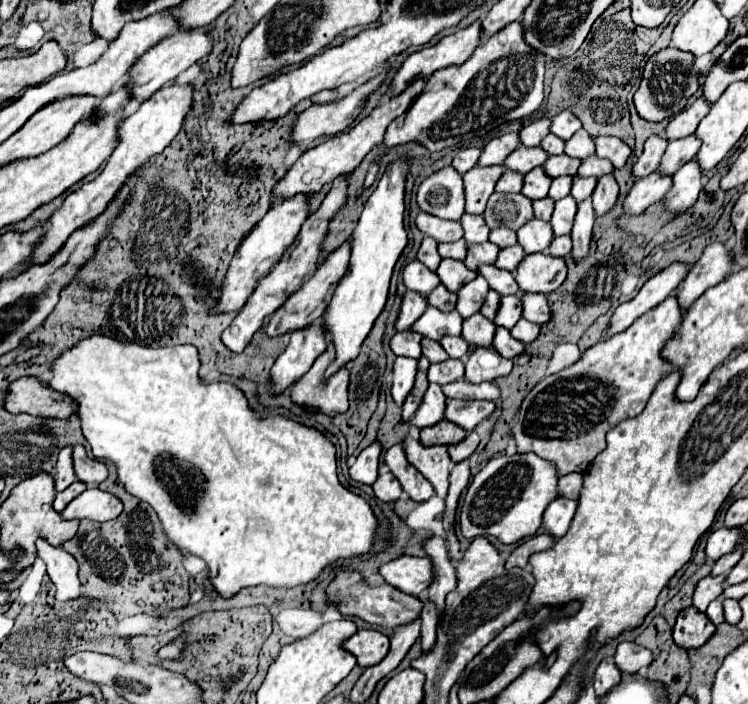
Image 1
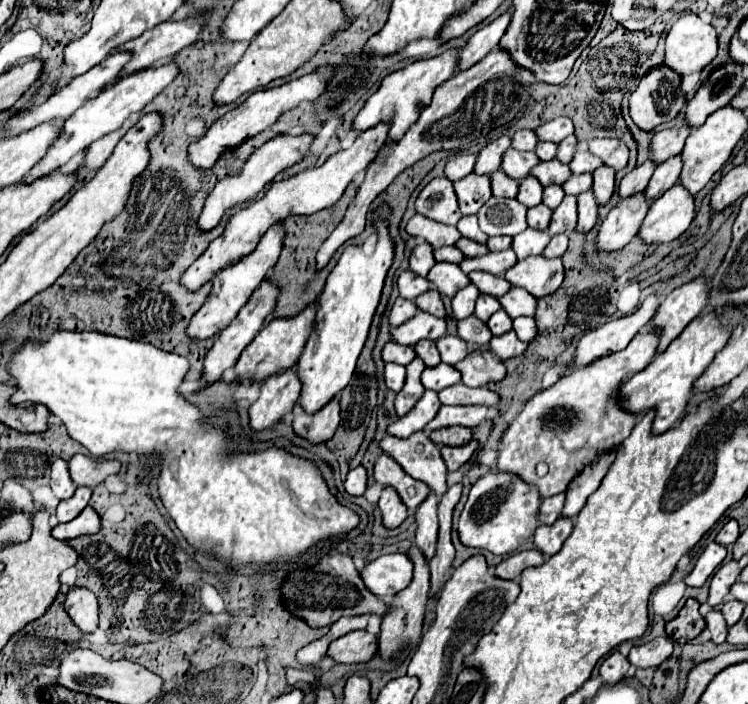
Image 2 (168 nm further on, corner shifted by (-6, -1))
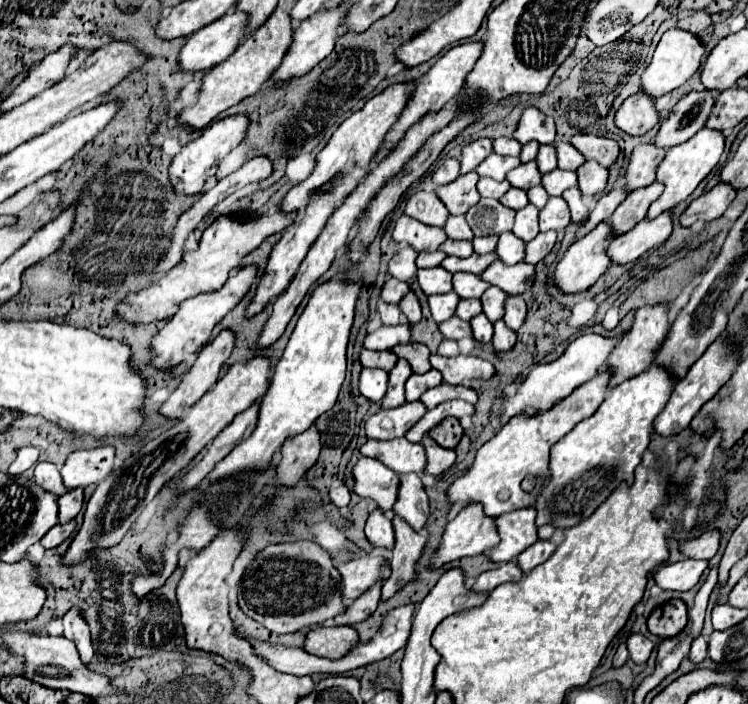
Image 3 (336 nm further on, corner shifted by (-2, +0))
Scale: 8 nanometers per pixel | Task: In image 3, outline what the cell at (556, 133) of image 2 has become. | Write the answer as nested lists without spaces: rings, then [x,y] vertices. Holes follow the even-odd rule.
[[[526,108],[518,122],[514,138],[522,144],[530,140],[538,140],[540,144],[552,144],[556,138],[556,122],[554,118],[544,116],[536,108]]]

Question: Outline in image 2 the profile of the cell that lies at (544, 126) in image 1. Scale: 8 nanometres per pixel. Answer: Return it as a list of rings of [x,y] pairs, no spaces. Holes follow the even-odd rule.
[[[530,129],[516,131],[510,139],[512,139],[512,149],[518,149],[518,151],[534,151],[536,143],[538,143],[536,133]]]

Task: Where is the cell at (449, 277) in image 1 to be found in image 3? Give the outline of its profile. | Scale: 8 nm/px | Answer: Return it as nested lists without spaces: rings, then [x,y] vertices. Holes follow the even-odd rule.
[[[424,268],[418,270],[418,282],[420,288],[430,296],[430,294],[446,294],[452,290],[452,272],[446,268]]]

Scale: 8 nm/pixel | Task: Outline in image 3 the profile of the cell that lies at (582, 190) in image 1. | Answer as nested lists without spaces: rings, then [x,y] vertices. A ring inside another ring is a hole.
[[[552,170],[550,174],[544,174],[542,186],[550,196],[562,196],[564,190],[576,186],[576,172],[566,172],[566,170]]]

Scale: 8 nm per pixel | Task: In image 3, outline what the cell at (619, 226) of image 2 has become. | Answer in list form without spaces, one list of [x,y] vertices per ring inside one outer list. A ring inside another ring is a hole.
[[[600,222],[588,236],[576,240],[556,266],[554,282],[564,292],[580,292],[590,288],[610,266],[608,244],[614,240],[608,222]]]

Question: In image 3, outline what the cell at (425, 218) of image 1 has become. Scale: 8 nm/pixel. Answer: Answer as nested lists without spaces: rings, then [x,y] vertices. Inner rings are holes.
[[[404,214],[396,222],[392,238],[396,242],[410,244],[412,248],[416,248],[416,252],[422,252],[422,250],[432,252],[432,250],[438,250],[438,246],[446,242],[448,236],[444,236],[444,228],[432,228],[432,226],[420,224],[418,220],[412,220],[410,216]]]

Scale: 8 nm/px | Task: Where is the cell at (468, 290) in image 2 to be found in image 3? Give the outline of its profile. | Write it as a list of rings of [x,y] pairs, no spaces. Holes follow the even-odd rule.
[[[448,292],[448,294],[428,296],[428,302],[430,302],[432,318],[436,322],[444,322],[444,320],[448,320],[448,318],[452,318],[456,314],[456,304],[460,302],[460,298],[454,292]]]

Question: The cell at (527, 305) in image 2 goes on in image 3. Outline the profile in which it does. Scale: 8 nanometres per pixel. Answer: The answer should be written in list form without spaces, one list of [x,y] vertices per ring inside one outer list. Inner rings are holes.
[[[490,286],[484,296],[480,298],[482,300],[482,308],[484,308],[484,314],[496,322],[496,320],[502,320],[504,318],[504,300],[508,298],[506,292],[500,292],[500,288],[496,286]]]

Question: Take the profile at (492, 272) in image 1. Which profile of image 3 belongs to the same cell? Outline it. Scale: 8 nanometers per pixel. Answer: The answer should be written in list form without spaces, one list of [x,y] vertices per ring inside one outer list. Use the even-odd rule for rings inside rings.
[[[456,272],[454,274],[454,292],[460,298],[480,298],[490,286],[480,280],[478,274],[468,274],[468,272]]]

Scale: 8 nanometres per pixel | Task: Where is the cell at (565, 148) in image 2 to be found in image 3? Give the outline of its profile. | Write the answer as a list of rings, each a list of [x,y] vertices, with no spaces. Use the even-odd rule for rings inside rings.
[[[544,144],[536,156],[536,162],[538,162],[538,168],[542,174],[548,174],[552,170],[558,168],[556,164],[556,148],[552,144]]]

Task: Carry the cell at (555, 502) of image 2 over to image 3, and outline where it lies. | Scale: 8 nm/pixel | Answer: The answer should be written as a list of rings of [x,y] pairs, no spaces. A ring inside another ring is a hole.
[[[520,508],[502,514],[498,516],[496,524],[500,532],[500,544],[488,554],[494,562],[508,562],[538,540],[534,508]]]

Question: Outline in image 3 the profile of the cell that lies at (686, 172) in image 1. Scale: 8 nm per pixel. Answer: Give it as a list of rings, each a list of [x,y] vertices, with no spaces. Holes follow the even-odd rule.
[[[672,210],[662,212],[656,220],[640,220],[624,236],[616,236],[608,248],[612,264],[628,264],[638,260],[644,252],[662,246],[672,234]]]

